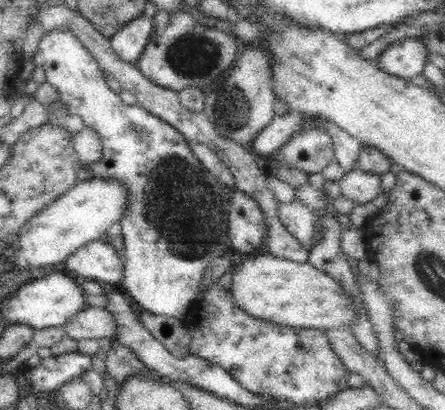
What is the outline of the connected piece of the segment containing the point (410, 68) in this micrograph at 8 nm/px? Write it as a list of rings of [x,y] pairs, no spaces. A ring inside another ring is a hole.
[[[414,37],[399,39],[380,54],[377,58],[382,71],[404,79],[417,79],[422,76],[424,64],[428,62],[428,48],[422,40]]]

